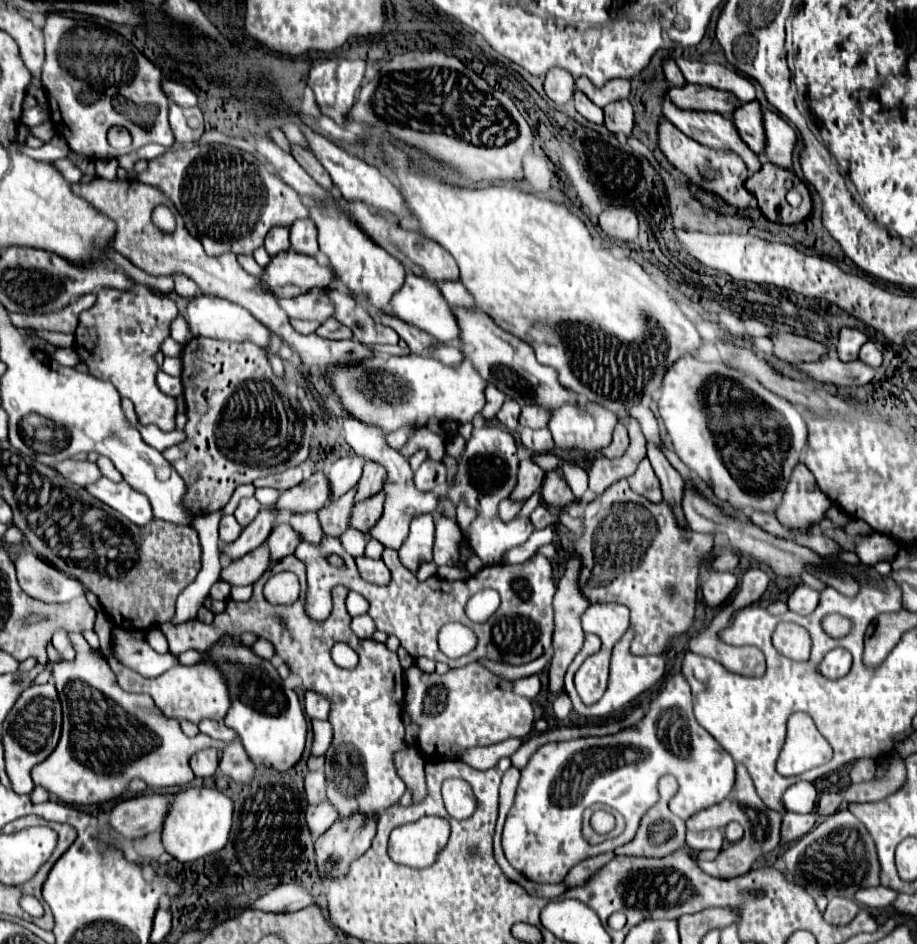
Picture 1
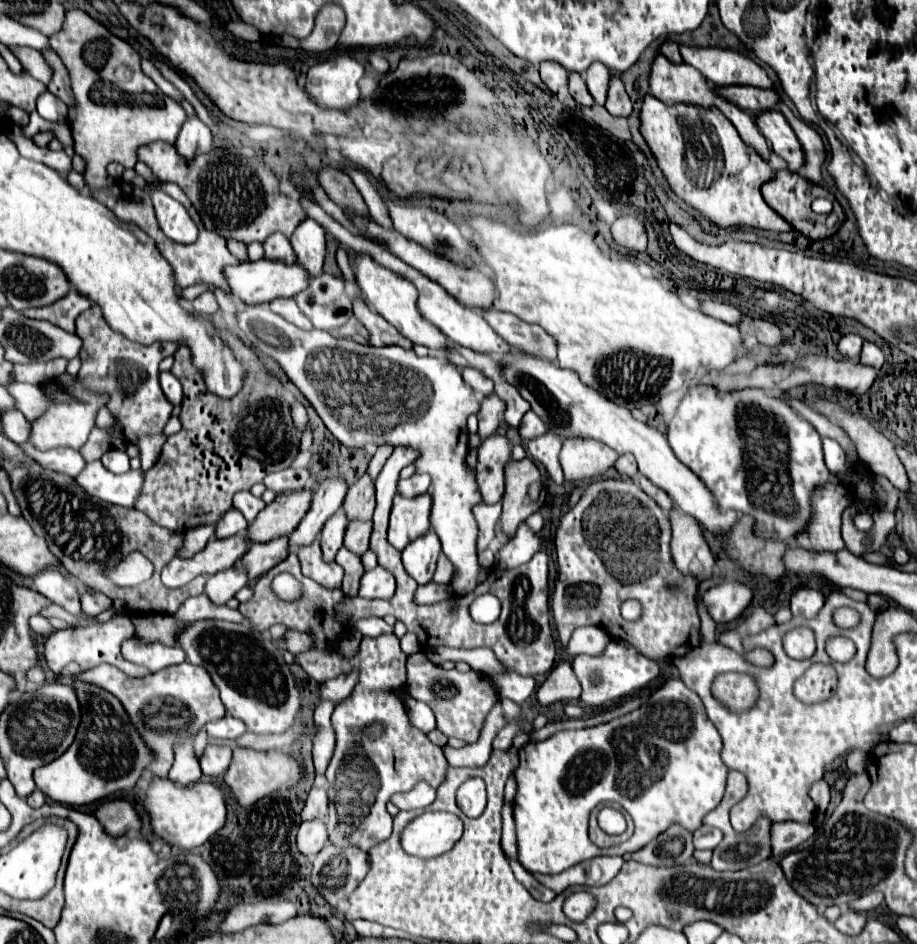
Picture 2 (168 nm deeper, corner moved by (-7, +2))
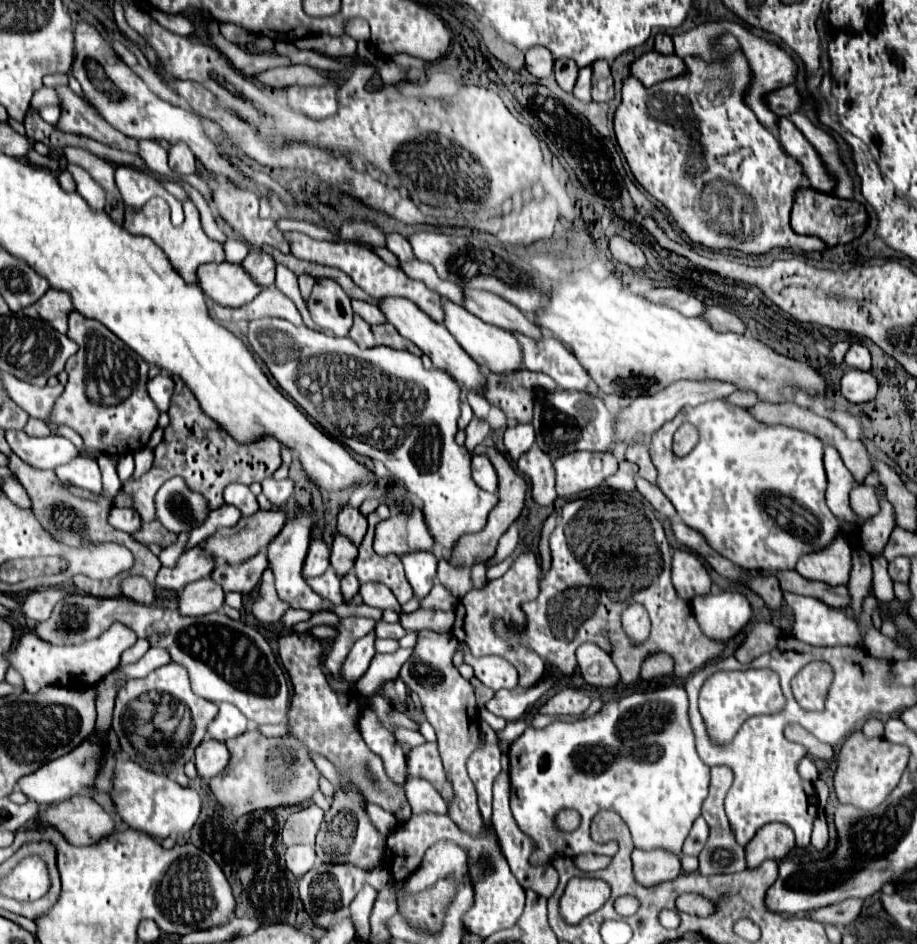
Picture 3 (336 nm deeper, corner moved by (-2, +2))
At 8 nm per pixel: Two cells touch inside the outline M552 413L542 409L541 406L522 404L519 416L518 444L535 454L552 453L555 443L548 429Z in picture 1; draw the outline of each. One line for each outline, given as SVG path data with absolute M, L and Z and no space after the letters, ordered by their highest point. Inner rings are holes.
M522 404L518 422L520 427L539 430L548 427L551 415L549 410L542 409L541 406Z
M519 427L518 444L524 446L528 451L535 454L552 453L555 450L555 443L548 427L539 430L526 429Z

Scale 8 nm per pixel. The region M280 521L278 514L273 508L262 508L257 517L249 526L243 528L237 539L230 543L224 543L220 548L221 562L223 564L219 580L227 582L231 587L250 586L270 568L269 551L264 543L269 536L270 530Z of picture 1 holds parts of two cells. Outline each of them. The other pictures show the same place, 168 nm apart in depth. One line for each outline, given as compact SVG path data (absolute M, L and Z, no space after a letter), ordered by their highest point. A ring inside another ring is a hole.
M262 508L249 526L243 528L237 539L220 548L221 562L231 563L263 545L270 530L280 521L273 508Z
M265 543L234 562L223 564L219 580L231 587L250 586L270 568L269 551Z

